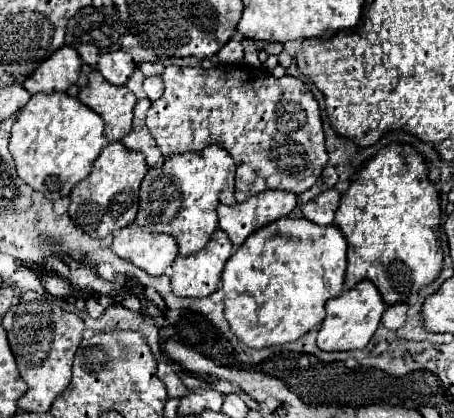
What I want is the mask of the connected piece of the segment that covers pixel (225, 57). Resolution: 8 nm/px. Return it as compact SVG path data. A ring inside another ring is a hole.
M234 37L232 41L228 41L220 51L218 51L218 59L220 63L238 63L244 57L244 47L240 43L238 37Z

